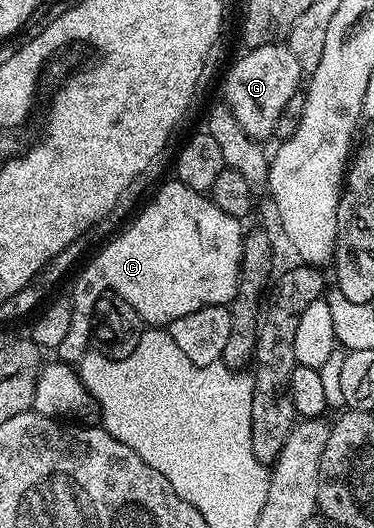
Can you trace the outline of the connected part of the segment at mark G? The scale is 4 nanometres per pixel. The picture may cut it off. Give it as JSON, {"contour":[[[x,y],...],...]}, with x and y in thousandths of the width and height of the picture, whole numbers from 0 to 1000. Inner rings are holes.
{"contour":[[[735,81],[658,93],[650,108],[604,138],[604,186],[599,197],[631,218],[631,233],[687,267],[709,269],[733,259],[738,225],[749,210],[770,203],[770,188],[810,167],[813,140],[791,104],[781,104],[773,83]]]}

